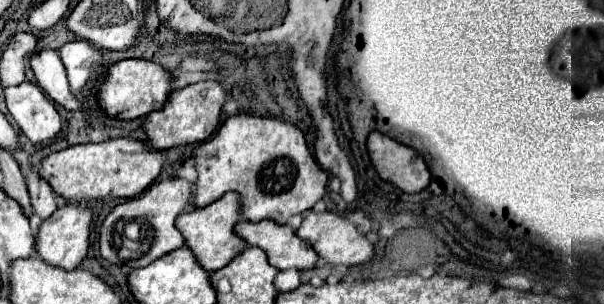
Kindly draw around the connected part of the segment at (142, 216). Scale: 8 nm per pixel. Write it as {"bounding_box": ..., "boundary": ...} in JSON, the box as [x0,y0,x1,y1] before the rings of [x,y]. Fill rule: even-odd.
{"bounding_box":[100,179,194,267],"boundary":[[[160,179],[158,183],[150,185],[142,195],[136,195],[136,197],[132,197],[128,201],[116,205],[112,209],[112,213],[104,219],[104,223],[100,227],[100,253],[102,253],[102,257],[108,253],[110,263],[118,263],[118,265],[124,263],[118,257],[118,247],[112,241],[112,235],[114,235],[116,223],[120,223],[120,221],[132,221],[132,219],[136,219],[140,223],[148,223],[148,225],[154,227],[154,243],[152,243],[150,251],[142,259],[132,261],[132,267],[142,267],[142,263],[150,265],[152,261],[156,261],[158,257],[170,253],[172,249],[184,247],[184,235],[178,231],[176,219],[178,219],[178,215],[182,215],[186,211],[192,211],[192,209],[194,209],[194,185],[192,183],[188,183],[184,179]],[[106,243],[110,243],[110,245],[106,247]]]}

